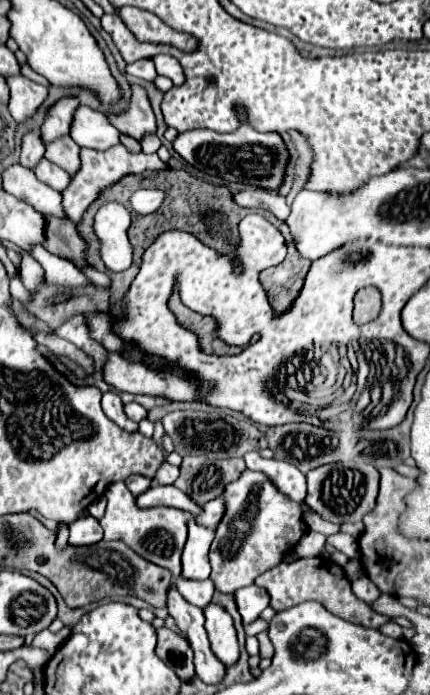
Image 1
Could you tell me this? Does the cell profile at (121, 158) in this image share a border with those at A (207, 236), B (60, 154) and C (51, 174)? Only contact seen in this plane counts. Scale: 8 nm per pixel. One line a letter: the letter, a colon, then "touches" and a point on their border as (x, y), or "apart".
A: touches (128, 174)
B: touches (80, 162)
C: touches (67, 184)

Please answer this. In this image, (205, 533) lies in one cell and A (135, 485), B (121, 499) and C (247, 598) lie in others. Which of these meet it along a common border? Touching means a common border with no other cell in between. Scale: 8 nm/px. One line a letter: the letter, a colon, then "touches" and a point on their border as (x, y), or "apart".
A: apart
B: touches (184, 544)
C: apart

